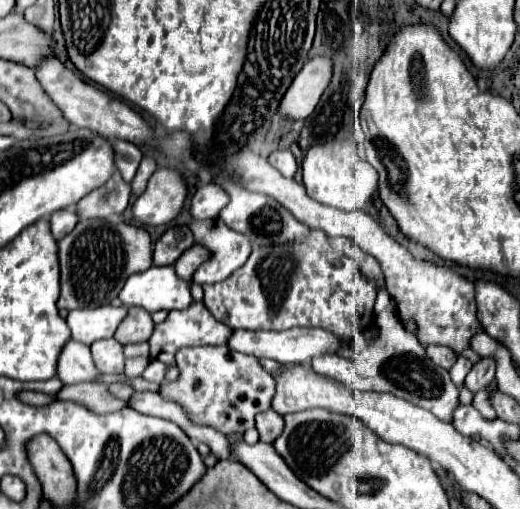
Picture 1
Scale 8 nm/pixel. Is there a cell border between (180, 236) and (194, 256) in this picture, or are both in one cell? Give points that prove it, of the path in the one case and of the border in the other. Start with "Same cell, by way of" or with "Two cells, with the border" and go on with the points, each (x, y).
Two cells, with the border (174, 266), (175, 261), (177, 261), (177, 259), (185, 251), (187, 251), (189, 247), (192, 247), (194, 244)

